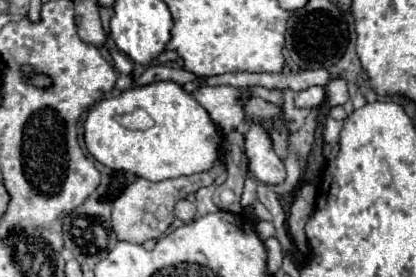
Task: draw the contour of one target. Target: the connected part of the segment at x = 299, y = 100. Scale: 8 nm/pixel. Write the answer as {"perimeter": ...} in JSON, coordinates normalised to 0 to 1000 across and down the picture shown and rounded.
{"perimeter":[[[745,314],[712,343],[712,379],[716,386],[760,386],[779,365],[779,350],[784,350],[779,314]]]}

